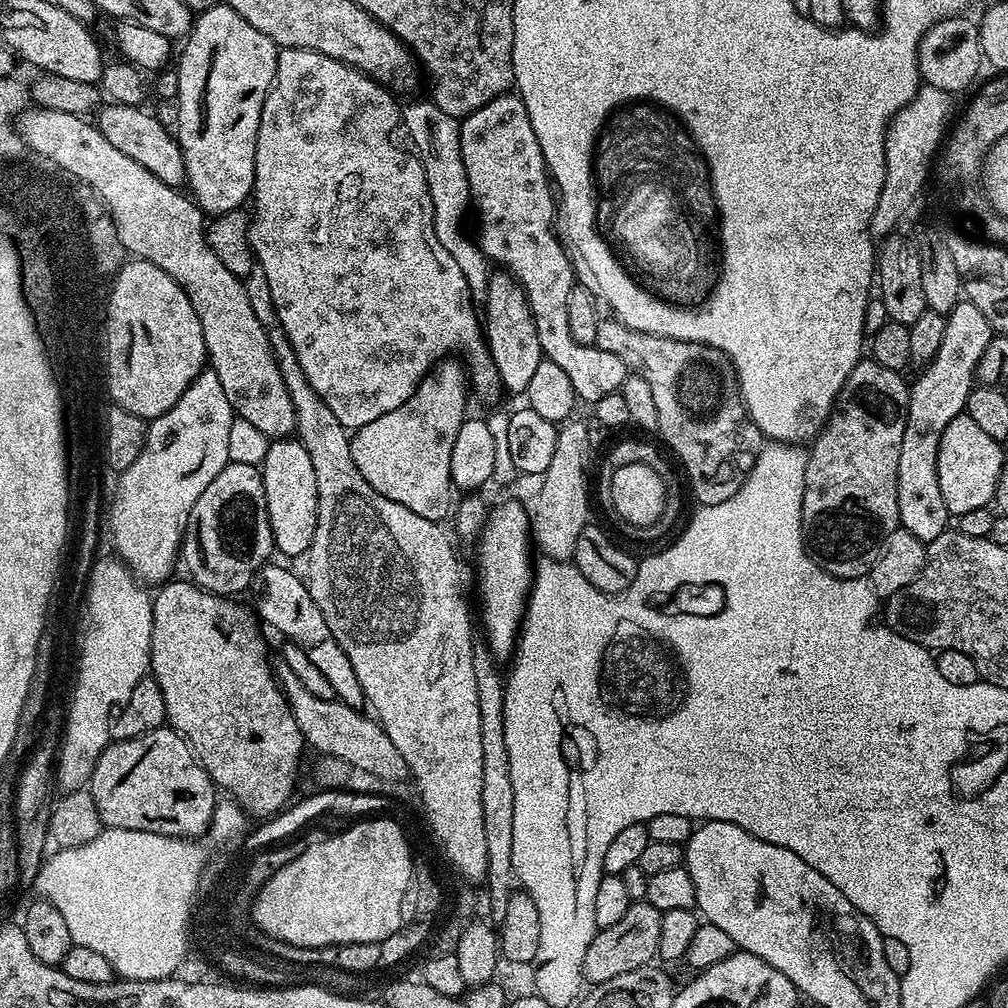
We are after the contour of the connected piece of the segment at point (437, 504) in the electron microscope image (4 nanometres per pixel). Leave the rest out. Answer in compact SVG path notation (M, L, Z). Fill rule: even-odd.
M456 358L437 360L398 410L390 410L390 414L382 414L382 418L374 418L351 433L354 466L362 478L378 494L422 518L437 522L449 519L454 508L450 454L454 454L454 438L466 419L468 392L470 396L469 369Z

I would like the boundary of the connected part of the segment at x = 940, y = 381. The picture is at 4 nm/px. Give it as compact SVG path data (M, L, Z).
M970 302L956 304L946 317L946 330L938 354L919 369L920 377L911 381L908 389L906 431L902 434L902 450L898 454L898 518L900 527L910 530L919 540L927 542L949 531L950 514L938 487L938 446L942 442L942 430L968 407L978 358L993 335L990 322L982 318L978 306Z

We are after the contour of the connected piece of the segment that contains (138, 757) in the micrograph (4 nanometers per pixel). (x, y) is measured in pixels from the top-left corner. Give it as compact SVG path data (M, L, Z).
M171 726L150 730L150 734L142 734L138 738L109 743L108 749L96 759L90 791L94 798L94 806L98 806L98 818L104 828L142 830L150 834L185 838L200 838L203 832L205 835L211 829L218 803L216 785L200 765L188 741Z

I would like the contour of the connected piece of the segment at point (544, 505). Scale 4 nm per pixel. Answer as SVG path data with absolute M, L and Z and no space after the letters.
M565 421L557 431L554 455L541 477L536 506L532 508L534 540L540 543L549 560L572 560L578 546L578 534L590 522L586 457L590 454L590 432L582 422Z

